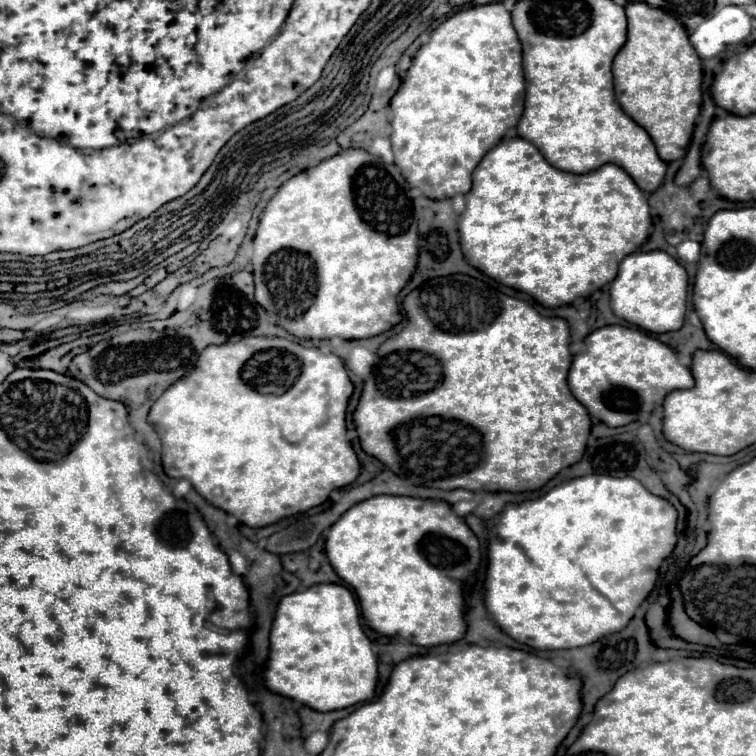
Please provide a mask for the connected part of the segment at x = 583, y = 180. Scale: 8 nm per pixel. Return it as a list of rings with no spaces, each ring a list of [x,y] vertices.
[[[512,138],[496,144],[476,166],[458,234],[468,264],[504,286],[530,294],[542,306],[554,308],[612,282],[620,260],[648,238],[650,226],[648,200],[624,168],[604,164],[588,174],[570,174],[550,166],[524,138]]]

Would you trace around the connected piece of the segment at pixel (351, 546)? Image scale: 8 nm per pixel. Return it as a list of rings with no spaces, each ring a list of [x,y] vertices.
[[[388,494],[372,496],[348,508],[330,526],[324,548],[334,572],[356,592],[368,628],[384,636],[400,636],[420,646],[450,644],[464,636],[462,584],[468,584],[480,564],[480,544],[448,502]]]

